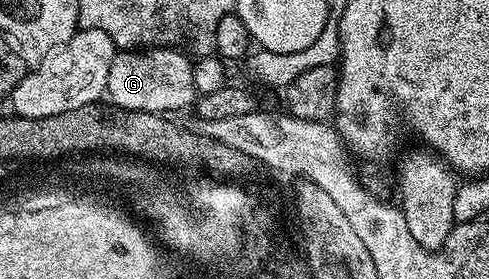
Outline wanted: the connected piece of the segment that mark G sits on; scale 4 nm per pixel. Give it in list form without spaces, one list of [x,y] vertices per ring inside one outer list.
[[[152,47],[124,49],[117,52],[107,77],[105,94],[112,105],[138,111],[169,114],[186,106],[197,98],[194,85],[193,60],[179,48]]]

